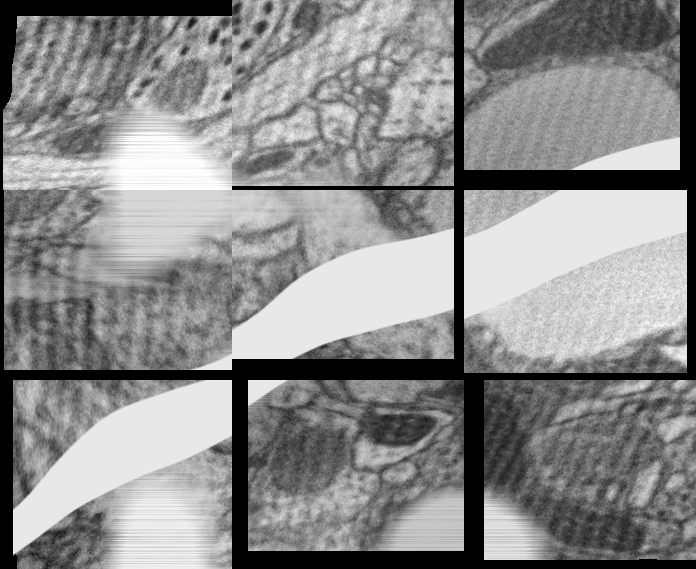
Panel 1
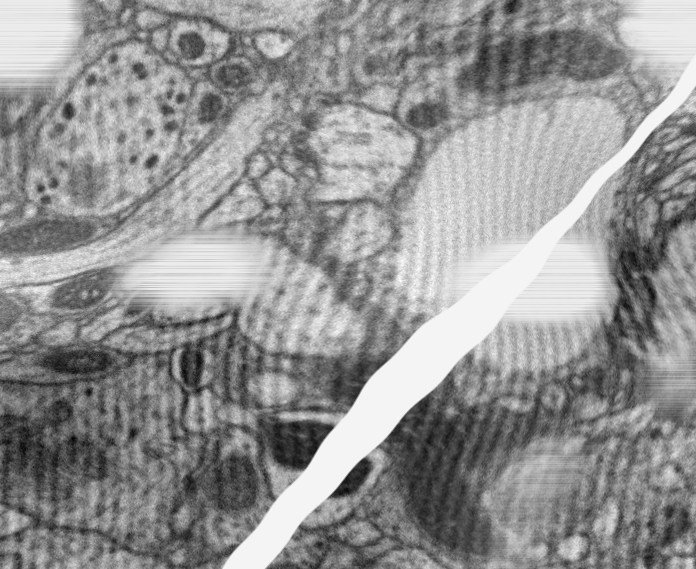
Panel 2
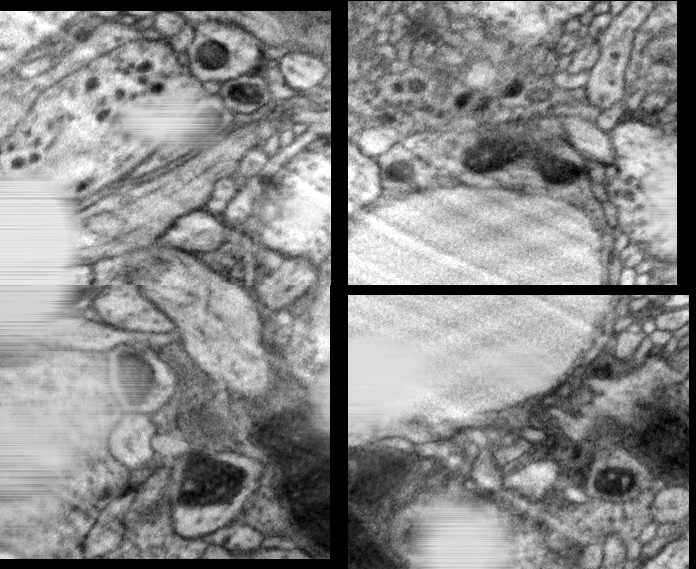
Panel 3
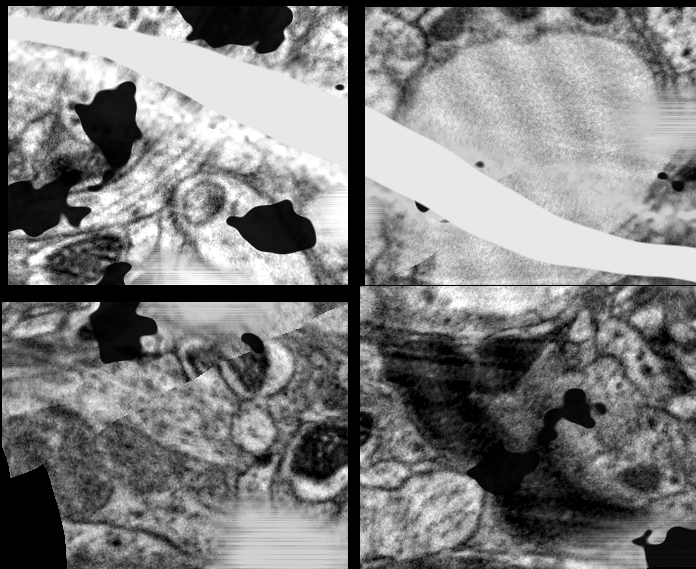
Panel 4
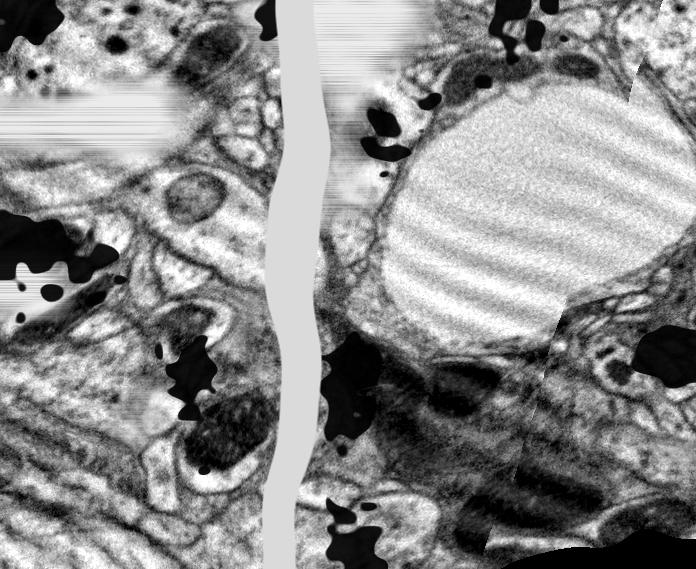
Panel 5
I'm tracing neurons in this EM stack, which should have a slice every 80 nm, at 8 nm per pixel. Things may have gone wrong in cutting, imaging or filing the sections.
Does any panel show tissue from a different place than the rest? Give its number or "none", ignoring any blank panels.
none

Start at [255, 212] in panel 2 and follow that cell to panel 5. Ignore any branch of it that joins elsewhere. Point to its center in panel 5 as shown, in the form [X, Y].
[251, 153]

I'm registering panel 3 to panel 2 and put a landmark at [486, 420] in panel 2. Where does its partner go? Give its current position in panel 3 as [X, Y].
[374, 456]

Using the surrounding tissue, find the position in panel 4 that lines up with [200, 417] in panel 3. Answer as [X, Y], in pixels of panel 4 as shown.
[315, 387]

